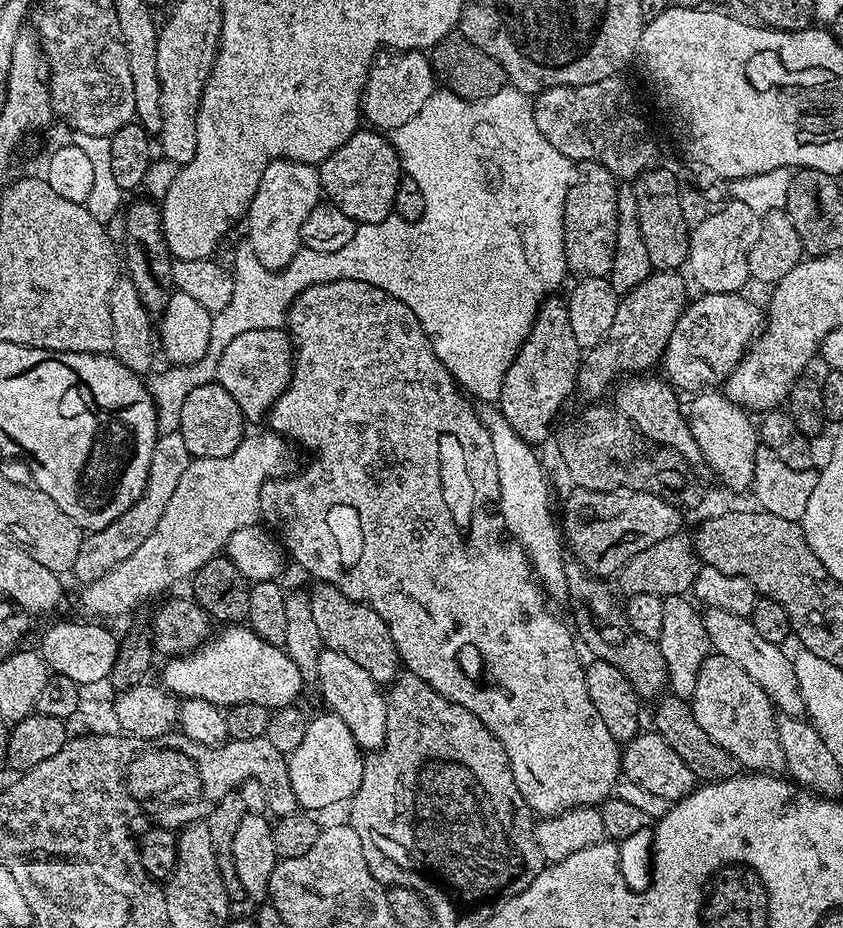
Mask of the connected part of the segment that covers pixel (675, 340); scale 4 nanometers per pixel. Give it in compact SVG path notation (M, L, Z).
M705 292L697 297L678 318L678 326L674 326L674 334L670 334L666 342L662 361L662 368L668 371L668 383L687 394L723 385L748 351L766 319L761 305L759 308L751 304L740 292Z

